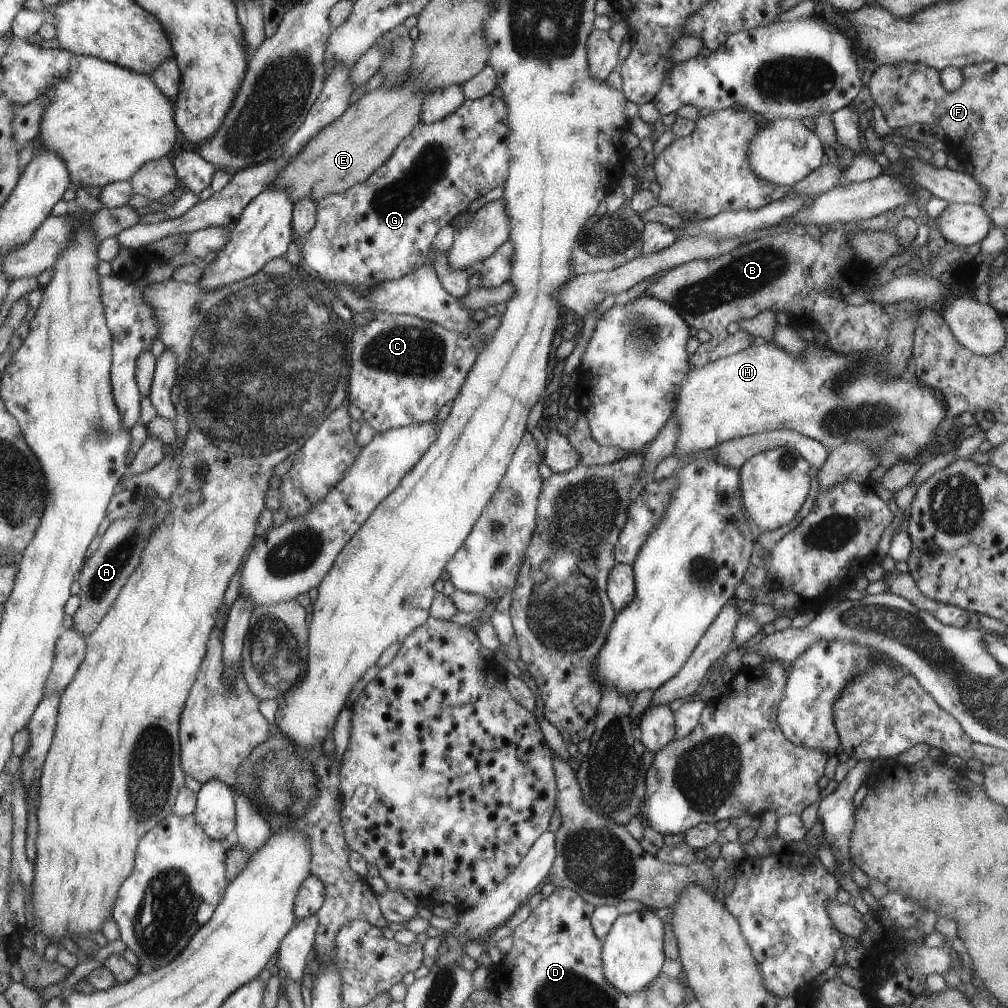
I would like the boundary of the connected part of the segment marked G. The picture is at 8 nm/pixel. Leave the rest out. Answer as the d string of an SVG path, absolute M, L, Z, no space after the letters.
M483 95L478 99L464 100L453 112L444 116L441 120L434 123L418 122L409 131L406 137L403 137L397 148L389 159L385 160L381 166L378 166L365 181L349 187L346 191L327 195L325 199L316 202L316 221L313 228L306 235L301 235L295 241L301 261L297 266L305 270L310 278L317 278L324 283L333 283L334 285L347 285L352 289L357 289L362 293L366 293L371 287L377 283L383 283L388 280L400 279L403 275L410 274L416 268L419 268L425 258L429 258L429 246L433 236L437 234L437 230L445 224L451 224L455 215L462 213L469 202L473 202L475 198L484 196L489 190L495 187L501 187L508 175L508 163L510 162L510 153L508 150L508 108L507 104L501 97L492 95Z

